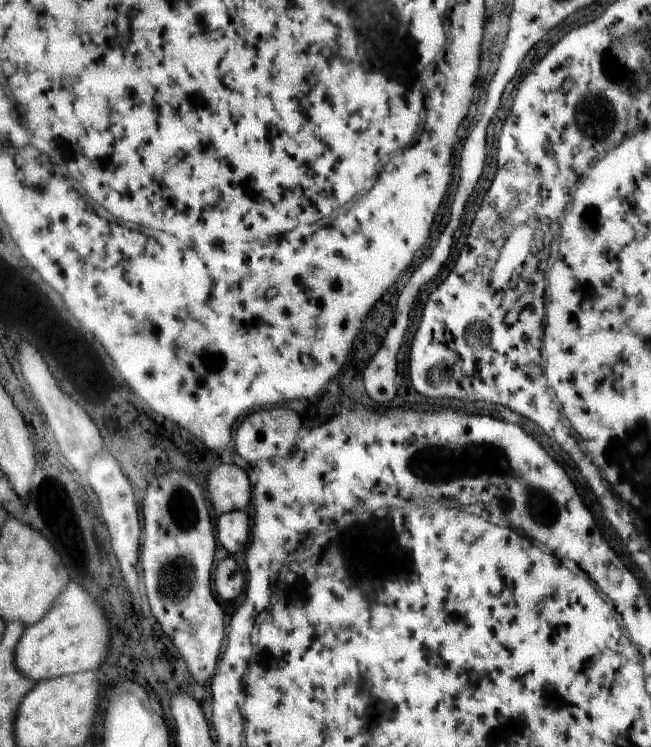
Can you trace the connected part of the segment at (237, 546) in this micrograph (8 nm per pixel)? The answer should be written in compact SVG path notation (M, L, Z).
M234 511L221 514L216 522L218 542L230 552L242 552L250 538L250 518L246 512Z

